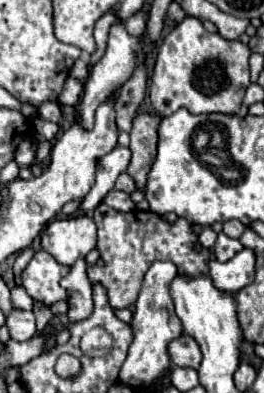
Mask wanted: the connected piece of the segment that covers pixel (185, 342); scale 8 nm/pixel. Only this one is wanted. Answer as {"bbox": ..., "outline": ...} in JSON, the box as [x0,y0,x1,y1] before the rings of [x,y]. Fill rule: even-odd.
{"bbox":[169,335,201,369],"outline":[[[181,335],[177,337],[171,345],[169,345],[169,355],[173,365],[177,367],[191,367],[191,369],[199,369],[201,365],[201,351],[199,345],[195,343],[195,339]]]}

